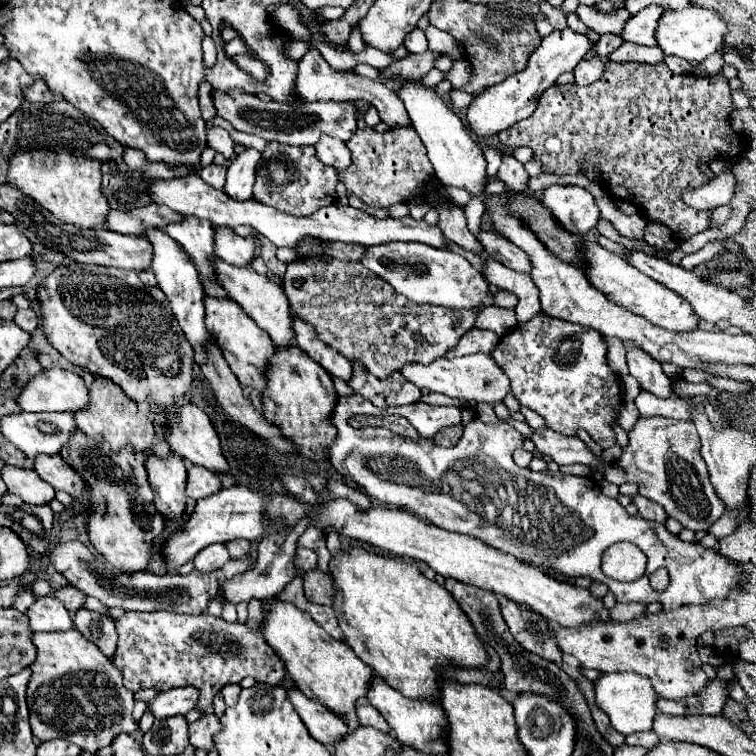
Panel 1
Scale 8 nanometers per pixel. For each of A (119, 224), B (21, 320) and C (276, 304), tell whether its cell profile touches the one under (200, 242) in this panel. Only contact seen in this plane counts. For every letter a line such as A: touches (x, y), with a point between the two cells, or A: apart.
A: touches (173, 222)
B: apart
C: touches (212, 267)

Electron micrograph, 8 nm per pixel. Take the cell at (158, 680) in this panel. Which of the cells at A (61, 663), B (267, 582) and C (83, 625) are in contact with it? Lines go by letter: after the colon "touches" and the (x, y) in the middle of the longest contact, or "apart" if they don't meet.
A: touches (121, 677)
B: touches (212, 615)
C: touches (117, 638)

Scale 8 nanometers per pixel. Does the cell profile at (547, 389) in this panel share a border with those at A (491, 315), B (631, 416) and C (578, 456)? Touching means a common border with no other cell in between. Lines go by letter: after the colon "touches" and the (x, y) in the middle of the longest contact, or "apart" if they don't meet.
A: touches (509, 331)
B: touches (619, 411)
C: touches (560, 433)

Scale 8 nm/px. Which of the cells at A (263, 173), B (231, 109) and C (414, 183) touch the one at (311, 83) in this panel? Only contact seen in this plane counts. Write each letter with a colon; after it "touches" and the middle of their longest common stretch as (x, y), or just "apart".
A: apart
B: touches (325, 101)
C: touches (401, 126)

